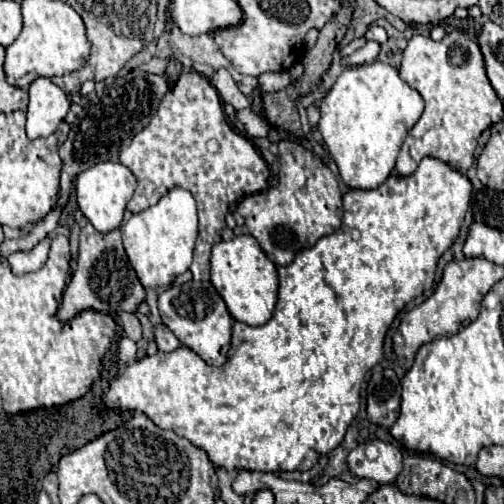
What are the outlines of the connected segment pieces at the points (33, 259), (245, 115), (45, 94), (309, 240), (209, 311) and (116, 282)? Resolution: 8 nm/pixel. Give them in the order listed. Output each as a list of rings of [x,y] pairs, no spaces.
[[[47,236],[39,244],[35,244],[31,250],[17,250],[17,252],[13,252],[7,258],[9,264],[11,264],[11,268],[13,268],[13,272],[15,274],[25,274],[25,272],[39,270],[45,264],[45,260],[39,260],[39,256],[47,254],[49,246],[51,246],[51,238]]]
[[[251,108],[245,109],[243,112],[237,112],[237,118],[243,122],[243,126],[247,128],[247,134],[249,134],[249,136],[259,136],[259,138],[267,136],[269,124],[267,124],[261,116],[253,114]]]
[[[37,78],[29,86],[29,110],[27,110],[27,136],[41,138],[51,136],[59,122],[65,120],[71,102],[65,92],[49,78]]]
[[[279,142],[279,184],[273,190],[245,196],[237,212],[245,218],[249,234],[277,266],[289,264],[299,252],[311,248],[319,238],[341,228],[341,190],[331,170],[297,142]]]
[[[191,280],[183,286],[169,286],[159,294],[159,314],[163,324],[179,338],[179,342],[199,354],[207,364],[221,366],[225,362],[231,342],[233,318],[211,282]]]
[[[89,222],[81,228],[79,236],[79,260],[77,270],[63,294],[63,304],[59,308],[61,320],[71,320],[77,312],[95,310],[101,314],[117,312],[135,312],[137,306],[145,300],[145,288],[139,282],[133,266],[121,244],[121,232],[111,230],[107,234],[97,232]]]

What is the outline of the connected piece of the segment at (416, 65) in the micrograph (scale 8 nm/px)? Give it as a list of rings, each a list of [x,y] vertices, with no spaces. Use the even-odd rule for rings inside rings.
[[[451,32],[441,42],[433,42],[425,36],[413,36],[403,50],[399,74],[423,96],[425,112],[401,146],[395,174],[401,178],[411,176],[421,158],[427,156],[445,162],[453,170],[469,170],[473,166],[473,152],[479,134],[503,118],[501,98],[485,74],[477,42],[463,32]]]

